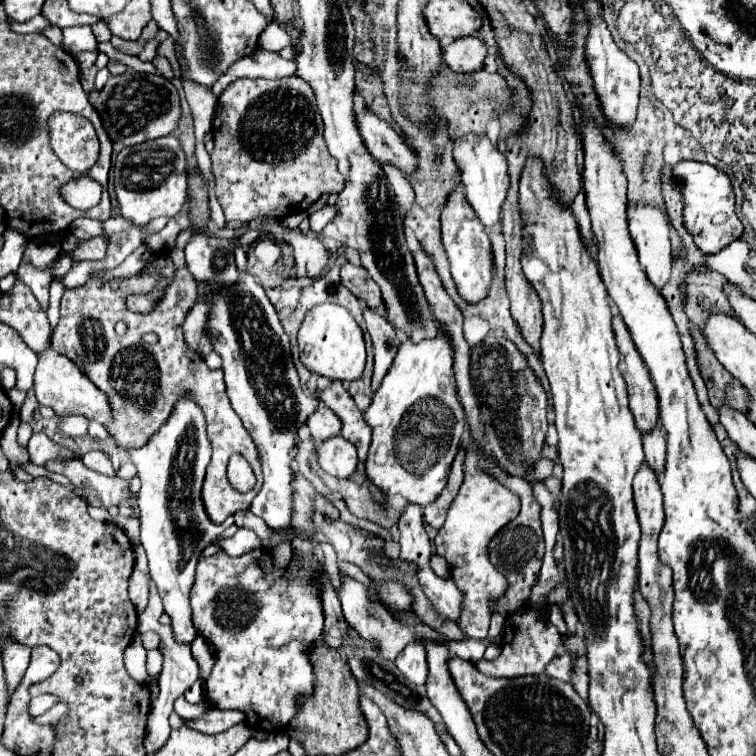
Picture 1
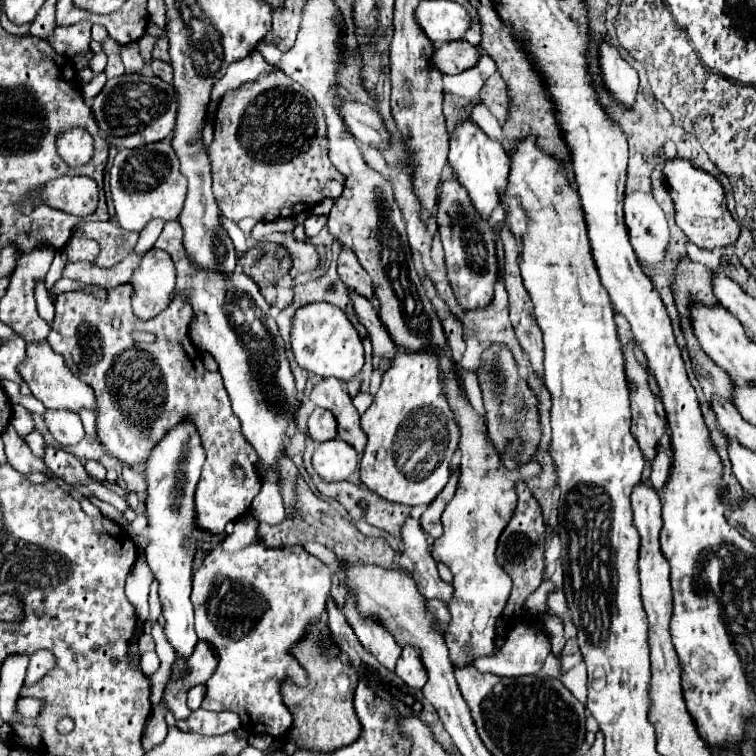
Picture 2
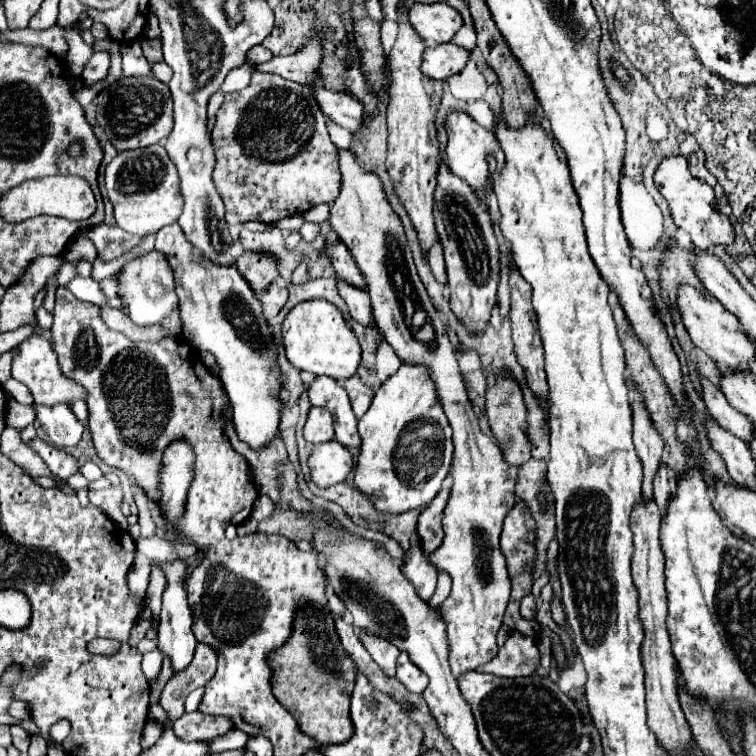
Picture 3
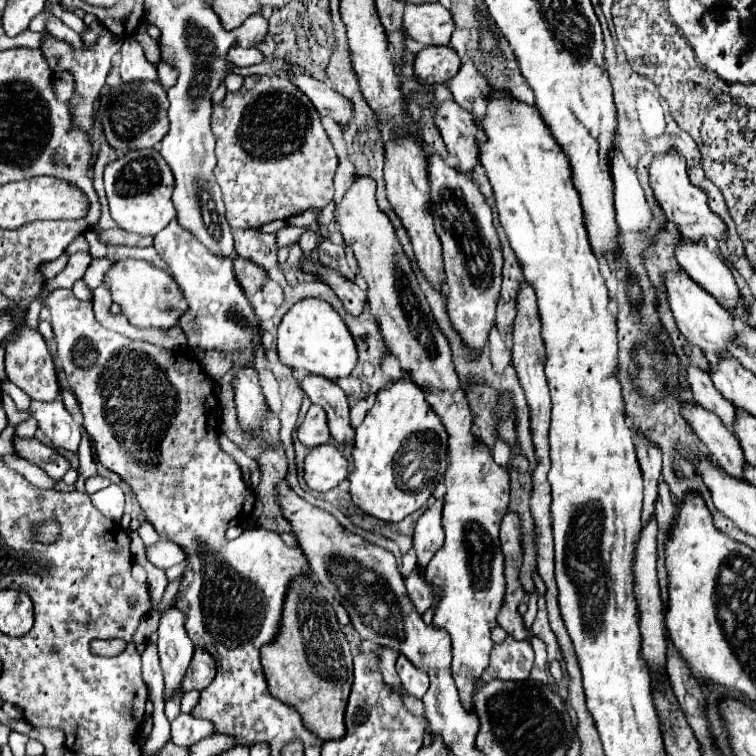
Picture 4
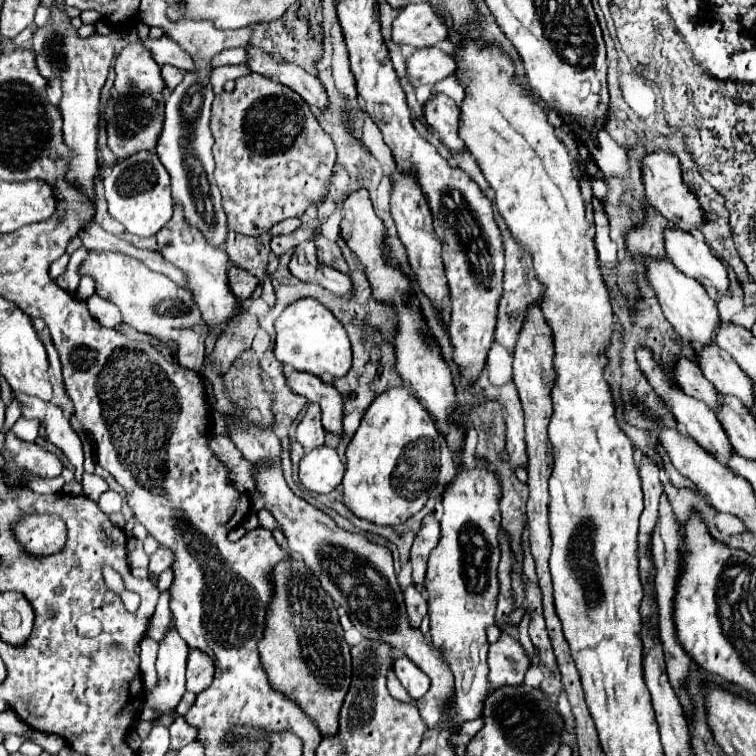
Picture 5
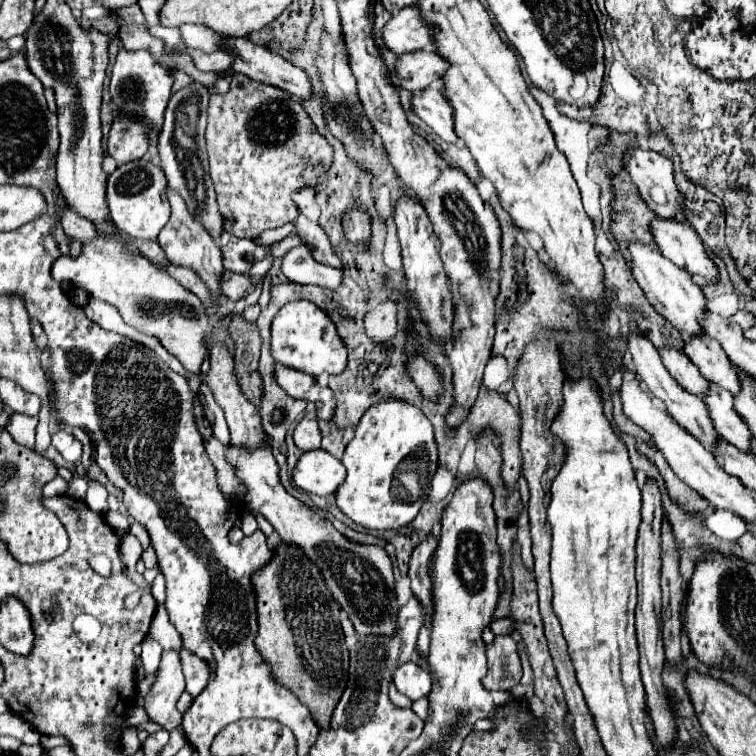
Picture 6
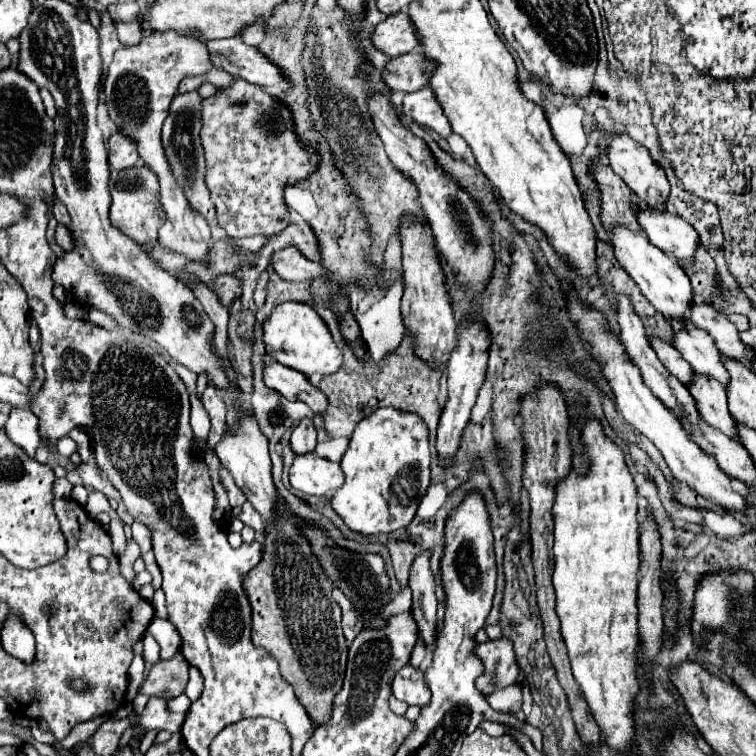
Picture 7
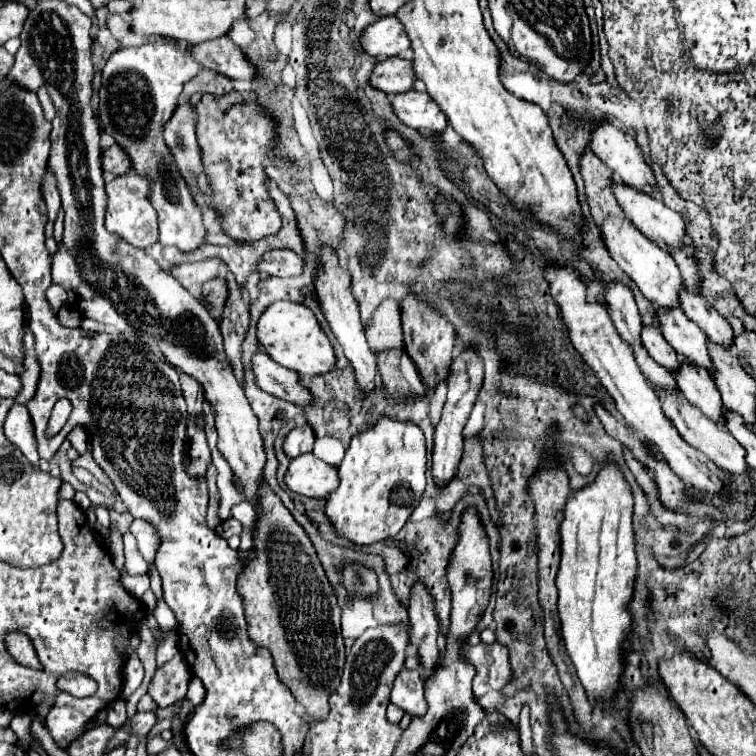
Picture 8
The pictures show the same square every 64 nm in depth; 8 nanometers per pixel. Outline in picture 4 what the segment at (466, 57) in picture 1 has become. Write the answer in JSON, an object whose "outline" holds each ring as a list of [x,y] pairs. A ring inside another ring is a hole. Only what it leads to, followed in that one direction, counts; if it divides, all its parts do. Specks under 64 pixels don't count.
{"outline":[[[428,46],[416,54],[416,76],[424,84],[442,84],[462,66],[460,56],[450,46]]]}

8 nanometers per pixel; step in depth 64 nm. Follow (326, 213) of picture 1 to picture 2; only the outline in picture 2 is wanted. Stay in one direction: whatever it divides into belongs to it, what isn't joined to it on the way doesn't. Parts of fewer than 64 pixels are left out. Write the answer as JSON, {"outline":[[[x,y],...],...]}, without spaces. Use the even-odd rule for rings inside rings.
{"outline":[[[320,214],[320,216],[308,216],[304,222],[306,228],[306,236],[316,236],[328,222],[328,214]]]}

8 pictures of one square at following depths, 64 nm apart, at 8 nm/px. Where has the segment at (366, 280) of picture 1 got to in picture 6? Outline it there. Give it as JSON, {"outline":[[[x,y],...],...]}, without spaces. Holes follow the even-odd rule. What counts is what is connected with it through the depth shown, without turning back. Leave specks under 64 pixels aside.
{"outline":[[[298,216],[294,224],[296,224],[296,232],[300,234],[302,242],[308,244],[308,248],[312,248],[312,256],[318,262],[342,270],[342,260],[338,252],[330,246],[330,238],[326,236],[324,228],[318,222],[310,222],[306,216]]]}

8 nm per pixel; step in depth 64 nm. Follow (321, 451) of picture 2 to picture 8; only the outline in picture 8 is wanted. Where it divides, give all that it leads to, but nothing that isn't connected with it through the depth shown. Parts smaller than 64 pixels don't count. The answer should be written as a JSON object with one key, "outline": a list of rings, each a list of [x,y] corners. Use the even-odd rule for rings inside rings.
{"outline":[[[314,454],[296,456],[290,462],[284,480],[292,492],[312,496],[312,498],[324,498],[330,492],[334,492],[336,486],[340,484],[338,468],[326,464]]]}

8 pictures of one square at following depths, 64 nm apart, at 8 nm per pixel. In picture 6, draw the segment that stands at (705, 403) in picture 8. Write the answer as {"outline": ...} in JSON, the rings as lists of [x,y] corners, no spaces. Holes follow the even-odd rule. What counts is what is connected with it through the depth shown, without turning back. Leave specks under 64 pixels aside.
{"outline":[[[710,384],[710,390],[704,398],[708,404],[708,410],[712,414],[712,422],[720,436],[740,448],[742,452],[752,454],[752,430],[744,422],[744,418],[734,408],[734,396],[730,392],[724,392],[724,388],[716,388],[716,384]]]}

